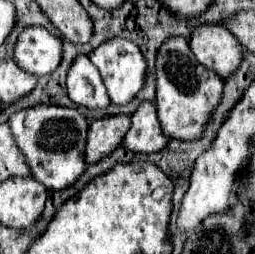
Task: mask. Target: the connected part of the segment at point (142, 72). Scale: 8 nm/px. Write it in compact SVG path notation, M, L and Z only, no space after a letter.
M109 39L91 51L89 57L99 69L113 103L125 105L143 89L147 81L147 61L131 39Z

